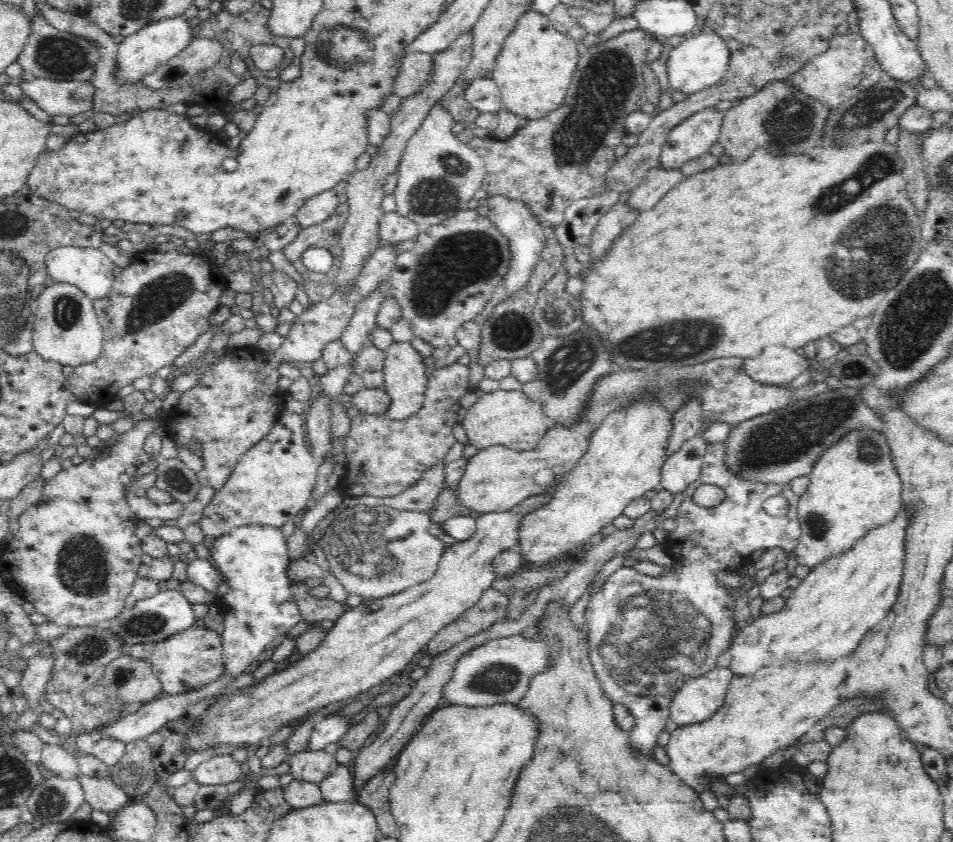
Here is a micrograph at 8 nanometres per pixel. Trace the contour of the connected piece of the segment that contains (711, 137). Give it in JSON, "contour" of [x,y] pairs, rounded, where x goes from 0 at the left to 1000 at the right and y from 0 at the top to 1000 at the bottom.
{"contour":[[[743,128],[714,145],[699,164],[692,188],[692,200],[715,202],[719,192],[728,190],[745,178],[757,156],[759,133]]]}

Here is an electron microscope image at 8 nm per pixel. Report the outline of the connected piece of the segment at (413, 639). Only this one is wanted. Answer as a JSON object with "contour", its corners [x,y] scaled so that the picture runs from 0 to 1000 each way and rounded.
{"contour":[[[584,576],[577,577],[573,583],[569,583],[568,586],[555,589],[551,591],[546,599],[542,599],[537,603],[537,606],[531,606],[531,608],[514,608],[512,610],[504,612],[498,619],[498,633],[491,640],[485,643],[478,643],[476,648],[469,650],[466,653],[466,658],[464,658],[464,665],[462,665],[462,672],[460,672],[460,679],[458,679],[458,684],[453,686],[451,691],[443,691],[443,694],[439,694],[437,696],[432,696],[428,698],[428,701],[424,701],[424,703],[420,703],[420,705],[416,705],[413,708],[407,708],[405,710],[384,710],[381,709],[381,713],[378,719],[371,722],[365,722],[363,729],[361,732],[357,732],[355,736],[350,739],[350,742],[342,753],[342,758],[340,758],[340,762],[338,762],[338,767],[334,770],[334,772],[329,772],[329,774],[325,774],[321,781],[317,781],[315,786],[311,786],[311,790],[306,790],[304,795],[300,795],[297,797],[286,797],[274,812],[267,814],[264,812],[262,816],[258,818],[249,819],[248,823],[244,823],[241,828],[236,828],[233,833],[230,833],[227,837],[224,837],[224,841],[217,846],[217,848],[213,852],[213,856],[210,857],[210,866],[204,873],[200,873],[196,878],[196,884],[194,888],[198,888],[198,891],[205,891],[206,893],[216,892],[220,888],[228,887],[230,885],[273,885],[281,879],[281,876],[290,871],[291,867],[294,867],[296,862],[300,862],[306,856],[318,855],[318,853],[331,844],[334,841],[340,841],[342,838],[348,837],[349,835],[355,835],[357,833],[361,833],[368,828],[371,828],[378,823],[384,822],[384,819],[389,818],[396,814],[402,814],[407,808],[416,802],[418,798],[422,796],[430,795],[430,784],[432,784],[432,779],[437,777],[437,774],[446,773],[447,767],[460,749],[467,745],[469,741],[476,739],[478,734],[483,734],[491,722],[495,722],[508,702],[511,698],[517,696],[517,691],[522,688],[522,679],[518,677],[518,663],[520,660],[525,660],[528,658],[529,653],[540,653],[544,652],[546,647],[546,622],[550,619],[550,615],[554,613],[554,610],[558,610],[560,606],[565,606],[569,603],[569,601],[573,601],[575,596],[581,591],[581,581],[584,581]]]}

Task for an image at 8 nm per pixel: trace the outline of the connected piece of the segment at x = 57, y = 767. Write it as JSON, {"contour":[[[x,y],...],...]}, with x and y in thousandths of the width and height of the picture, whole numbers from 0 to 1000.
{"contour":[[[47,884],[38,900],[41,900],[43,909],[46,909],[61,922],[72,925],[87,919],[82,911],[82,900],[69,886]]]}

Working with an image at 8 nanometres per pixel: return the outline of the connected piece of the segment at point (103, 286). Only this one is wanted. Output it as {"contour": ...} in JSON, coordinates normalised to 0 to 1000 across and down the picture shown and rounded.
{"contour":[[[64,293],[47,305],[51,336],[72,337],[88,348],[94,356],[105,356],[115,349],[123,325],[121,314],[106,297],[89,293]]]}

